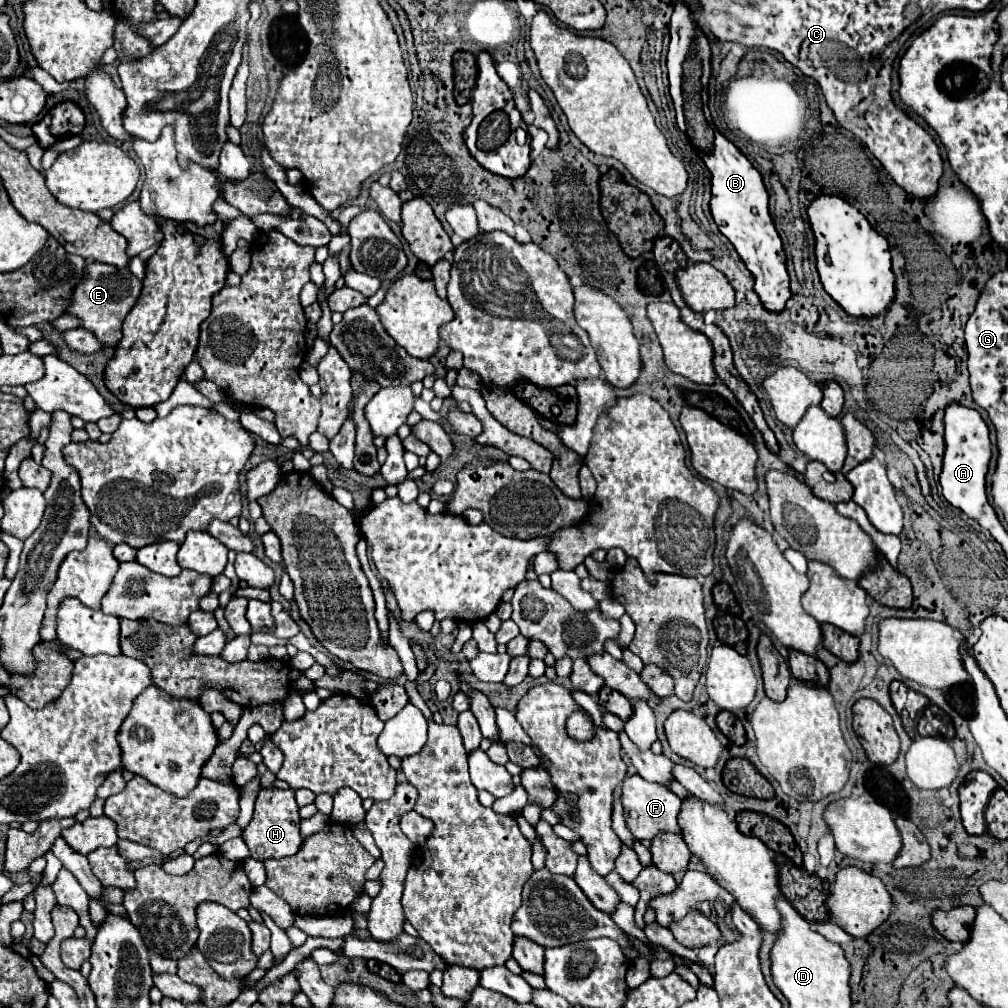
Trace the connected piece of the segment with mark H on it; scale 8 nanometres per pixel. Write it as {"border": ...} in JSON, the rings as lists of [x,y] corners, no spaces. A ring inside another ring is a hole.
{"border":[[[261,789],[255,799],[255,813],[247,829],[243,831],[243,841],[247,843],[251,857],[257,861],[265,861],[269,857],[289,857],[295,855],[301,847],[301,835],[299,835],[299,807],[295,803],[295,791],[293,789]]]}

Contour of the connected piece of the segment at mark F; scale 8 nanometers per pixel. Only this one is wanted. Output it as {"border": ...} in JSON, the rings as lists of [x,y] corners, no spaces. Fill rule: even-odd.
{"border":[[[641,775],[627,777],[623,781],[623,815],[627,829],[633,833],[635,839],[653,839],[661,833],[675,833],[681,835],[679,827],[679,811],[681,811],[681,799],[669,789],[669,787],[657,787],[657,783],[645,781]]]}

